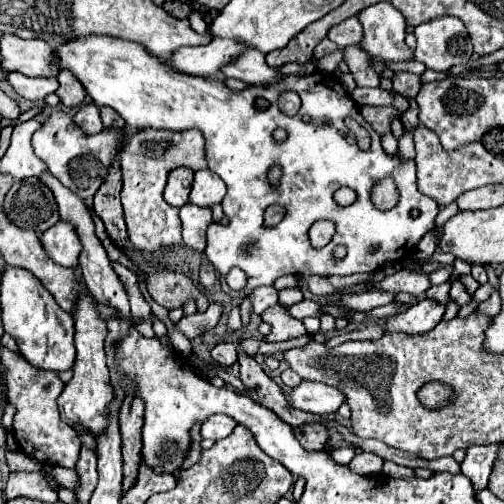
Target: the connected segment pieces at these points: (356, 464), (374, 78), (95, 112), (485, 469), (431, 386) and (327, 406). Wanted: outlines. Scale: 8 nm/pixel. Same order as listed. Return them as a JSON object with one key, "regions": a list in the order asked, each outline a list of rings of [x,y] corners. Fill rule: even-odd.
{"regions":[[[[361,451],[359,455],[355,455],[353,461],[349,463],[351,471],[355,471],[359,475],[379,473],[381,471],[381,465],[383,465],[383,459],[377,453],[367,453],[367,451]]],[[[361,45],[345,47],[343,61],[347,63],[347,67],[359,87],[379,87],[381,75],[373,69],[373,59]]],[[[85,105],[85,107],[81,107],[77,113],[75,113],[75,125],[79,125],[85,133],[89,133],[89,135],[95,135],[95,133],[99,133],[101,129],[103,129],[103,125],[101,125],[101,117],[99,117],[99,107],[97,105]]],[[[491,443],[483,447],[471,447],[467,449],[467,457],[461,463],[461,473],[467,475],[473,483],[473,489],[483,489],[487,487],[491,469],[495,465],[495,457],[499,455],[501,443]]],[[[431,381],[425,383],[419,391],[417,391],[417,399],[425,409],[441,409],[447,407],[455,401],[455,389],[447,383],[441,381]]],[[[303,381],[289,395],[289,407],[315,415],[331,415],[341,407],[341,403],[345,403],[345,399],[339,389],[313,381]]]]}

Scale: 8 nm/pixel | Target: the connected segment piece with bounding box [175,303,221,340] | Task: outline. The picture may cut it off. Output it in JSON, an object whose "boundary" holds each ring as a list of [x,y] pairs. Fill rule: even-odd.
{"boundary":[[[211,303],[205,313],[183,316],[183,319],[175,325],[175,329],[187,335],[190,340],[198,336],[201,337],[205,331],[209,331],[211,327],[217,325],[219,315],[221,315],[221,305]]]}

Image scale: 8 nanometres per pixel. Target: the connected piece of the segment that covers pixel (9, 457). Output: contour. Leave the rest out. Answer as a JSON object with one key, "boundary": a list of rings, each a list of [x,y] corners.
{"boundary":[[[6,449],[6,460],[11,472],[40,472],[42,470],[41,463],[23,452],[10,452]]]}

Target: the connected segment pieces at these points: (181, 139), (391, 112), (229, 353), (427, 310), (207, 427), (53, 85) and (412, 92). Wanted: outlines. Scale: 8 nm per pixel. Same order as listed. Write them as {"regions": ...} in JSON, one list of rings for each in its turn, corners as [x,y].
{"regions":[[[[141,129],[131,137],[125,151],[119,155],[123,189],[121,203],[127,223],[129,241],[137,251],[155,253],[171,249],[181,243],[181,219],[179,209],[165,203],[163,189],[171,169],[181,165],[193,169],[207,169],[205,159],[205,137],[197,129],[189,131],[167,131],[167,129]]],[[[363,107],[361,115],[383,137],[391,133],[391,121],[399,119],[403,113],[395,111],[393,107]]],[[[219,343],[211,349],[211,357],[221,367],[231,367],[233,363],[237,363],[237,347],[235,347],[235,343]]],[[[423,299],[415,305],[411,305],[407,311],[393,315],[385,323],[385,333],[405,333],[405,335],[417,335],[427,333],[433,329],[445,313],[445,307],[439,305],[433,299]]],[[[217,413],[217,415],[209,415],[205,419],[205,423],[201,425],[201,437],[219,441],[219,439],[227,437],[233,429],[235,429],[235,421],[229,419],[227,415],[219,415]]],[[[9,73],[7,81],[11,83],[11,87],[17,95],[21,95],[23,99],[31,99],[31,101],[45,99],[49,93],[55,93],[59,87],[55,75],[51,75],[51,77],[27,77],[23,73]]],[[[399,71],[393,75],[391,81],[393,81],[393,89],[407,99],[415,99],[421,89],[421,79],[419,79],[419,75],[413,75],[413,73]]]]}

